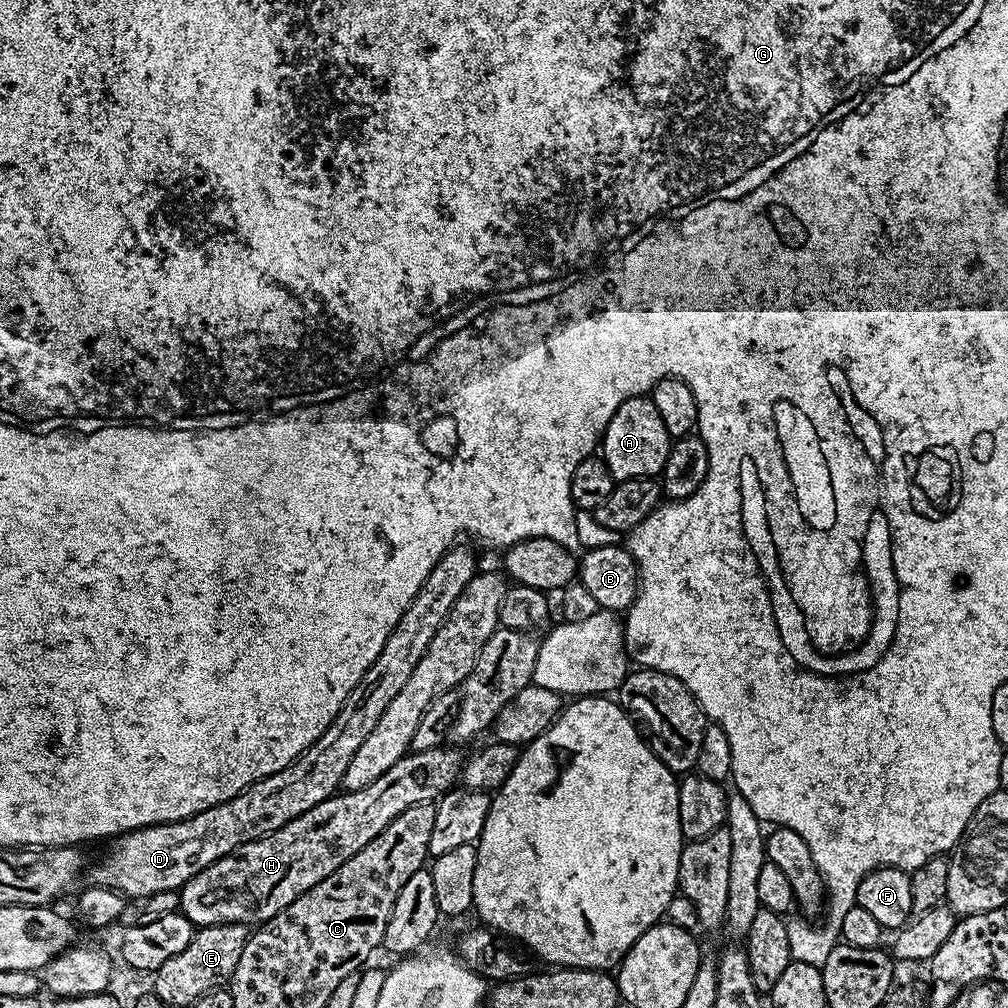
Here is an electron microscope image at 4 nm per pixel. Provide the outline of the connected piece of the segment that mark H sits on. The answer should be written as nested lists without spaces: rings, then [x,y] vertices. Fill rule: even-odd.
[[[456,746],[412,752],[394,762],[394,766],[390,766],[382,778],[370,782],[370,786],[353,792],[341,791],[318,802],[318,806],[306,810],[306,814],[298,814],[298,818],[268,836],[238,846],[238,850],[218,858],[218,862],[194,874],[194,878],[178,889],[180,915],[202,928],[212,924],[265,924],[286,910],[294,898],[318,886],[322,878],[330,878],[342,862],[354,858],[362,846],[378,838],[398,814],[415,804],[439,800],[461,775],[460,752]]]

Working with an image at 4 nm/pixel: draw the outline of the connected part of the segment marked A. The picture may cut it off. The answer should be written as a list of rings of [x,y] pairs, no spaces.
[[[647,395],[635,396],[614,410],[602,437],[602,459],[617,482],[643,476],[656,478],[664,471],[672,442],[654,402]]]

